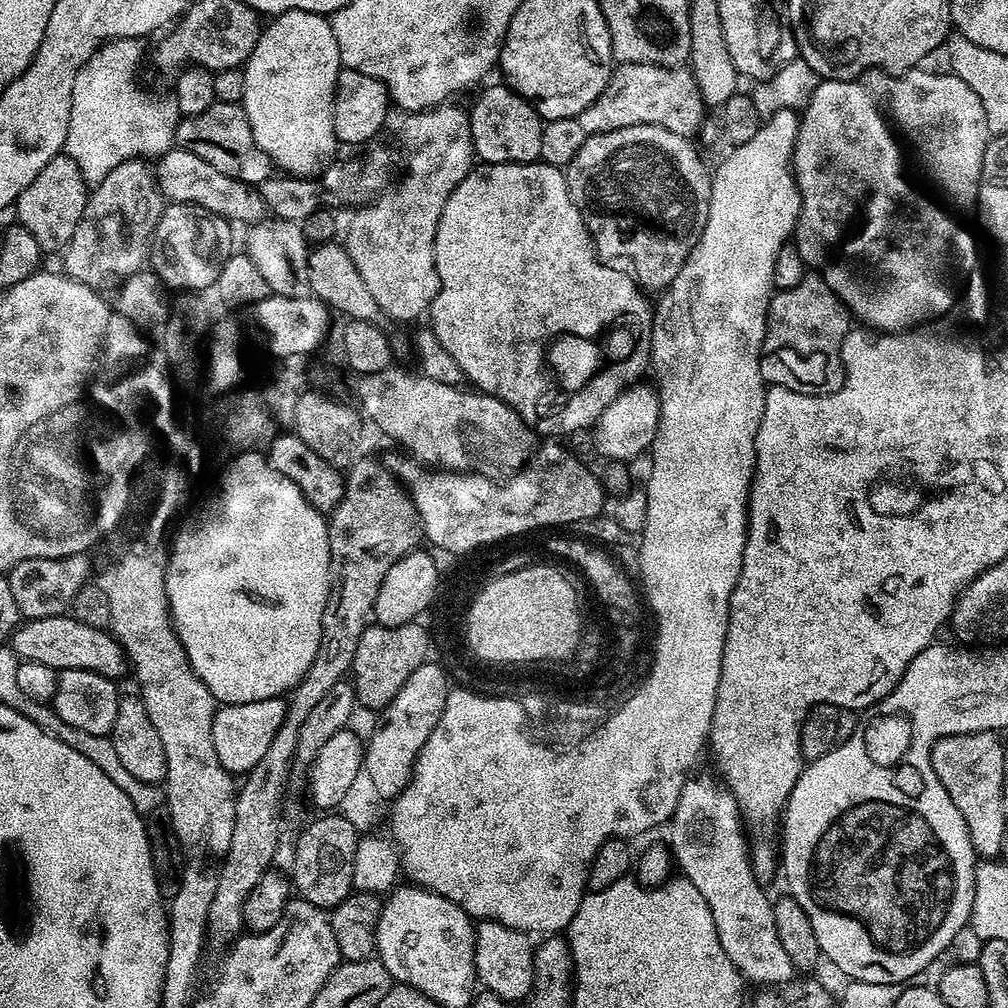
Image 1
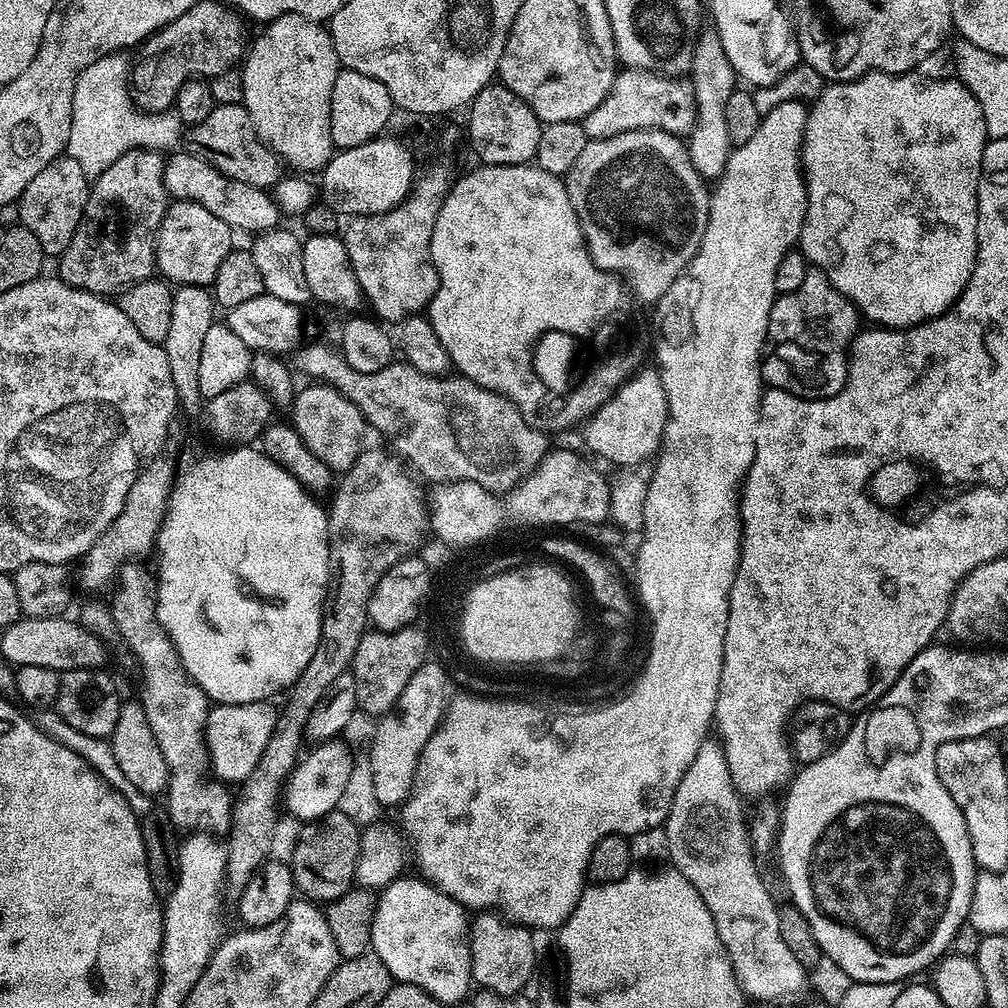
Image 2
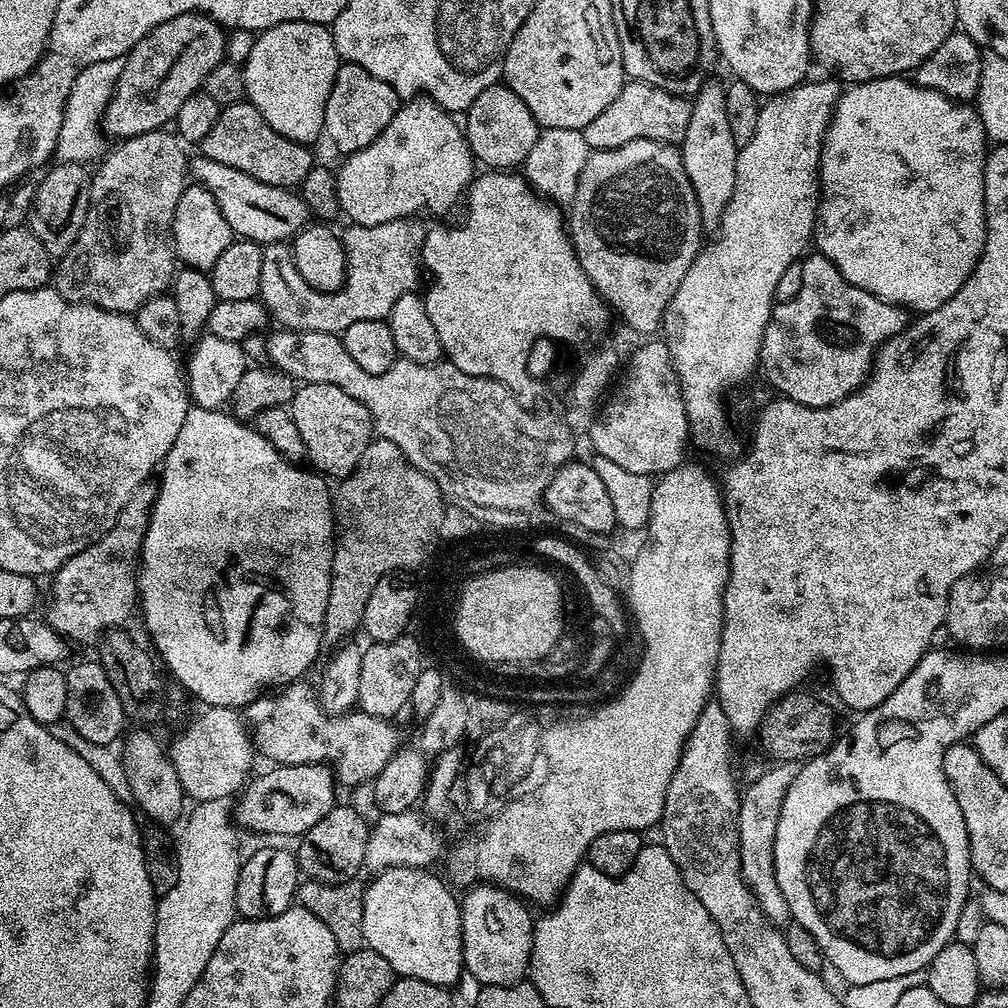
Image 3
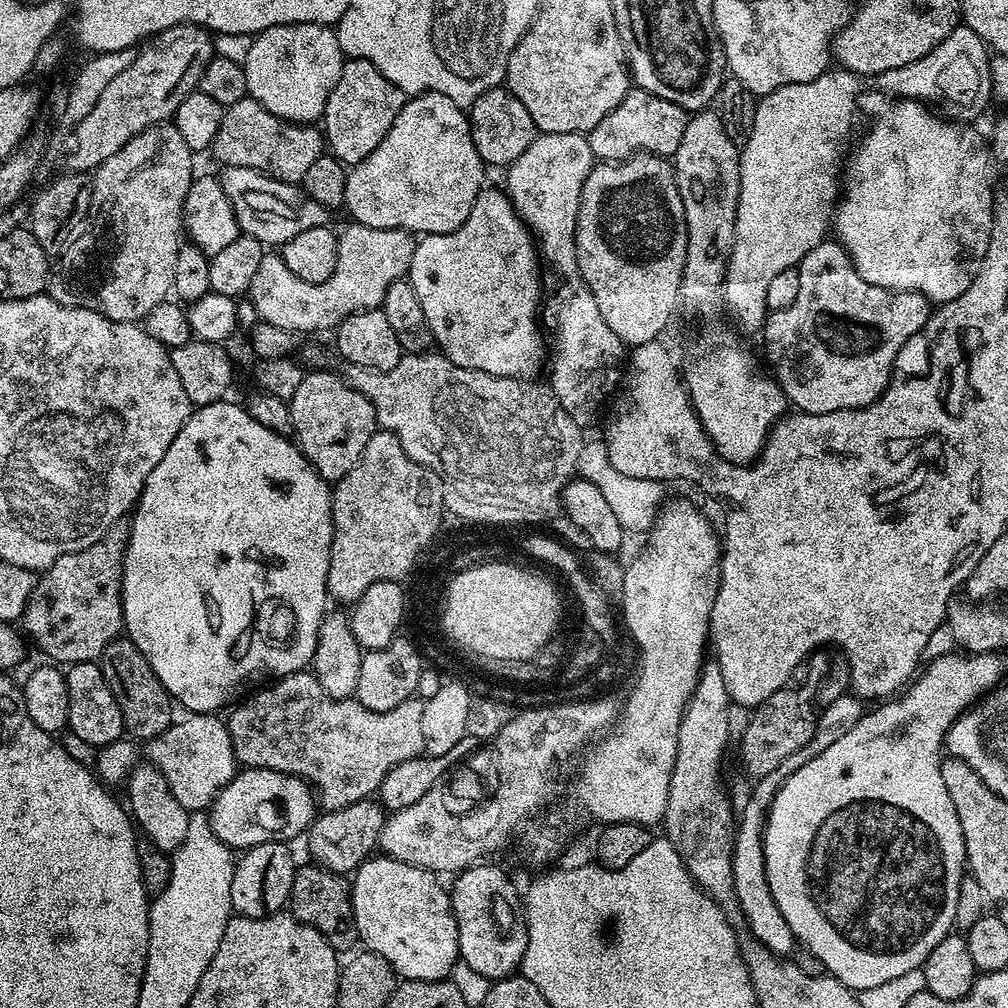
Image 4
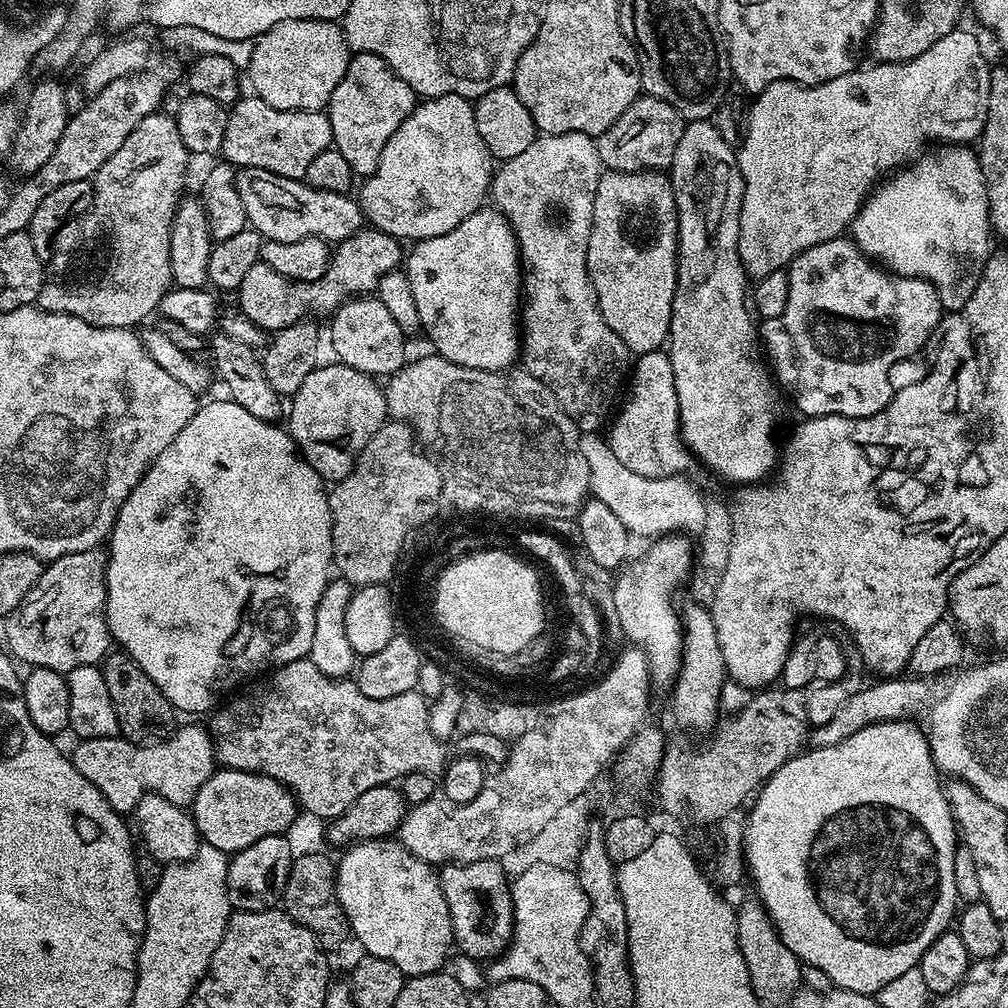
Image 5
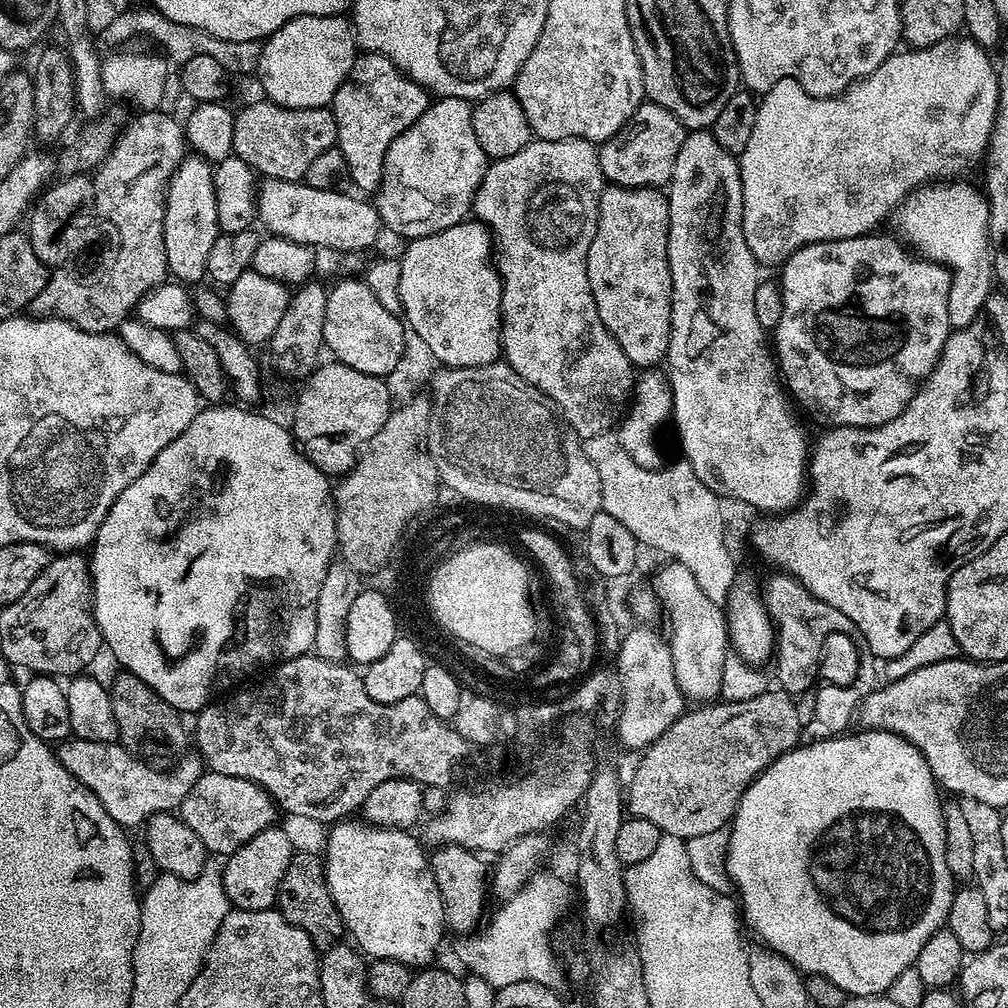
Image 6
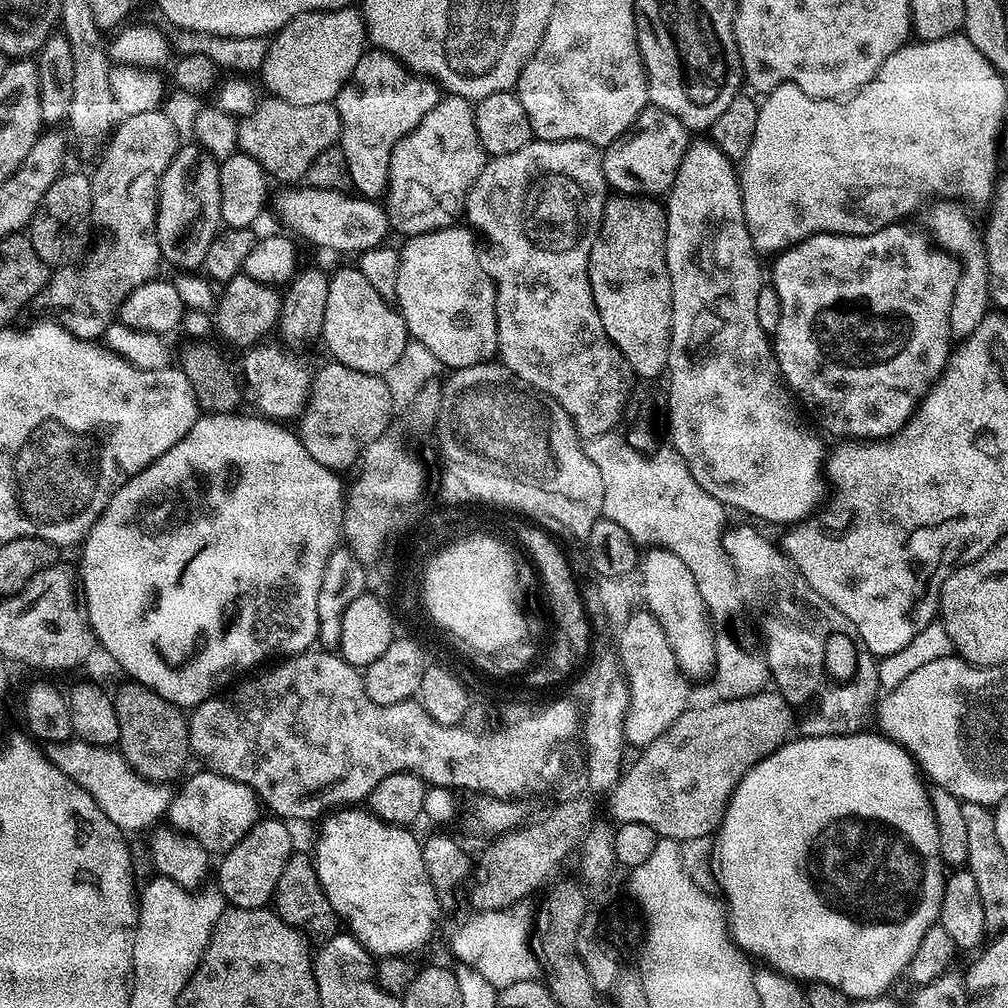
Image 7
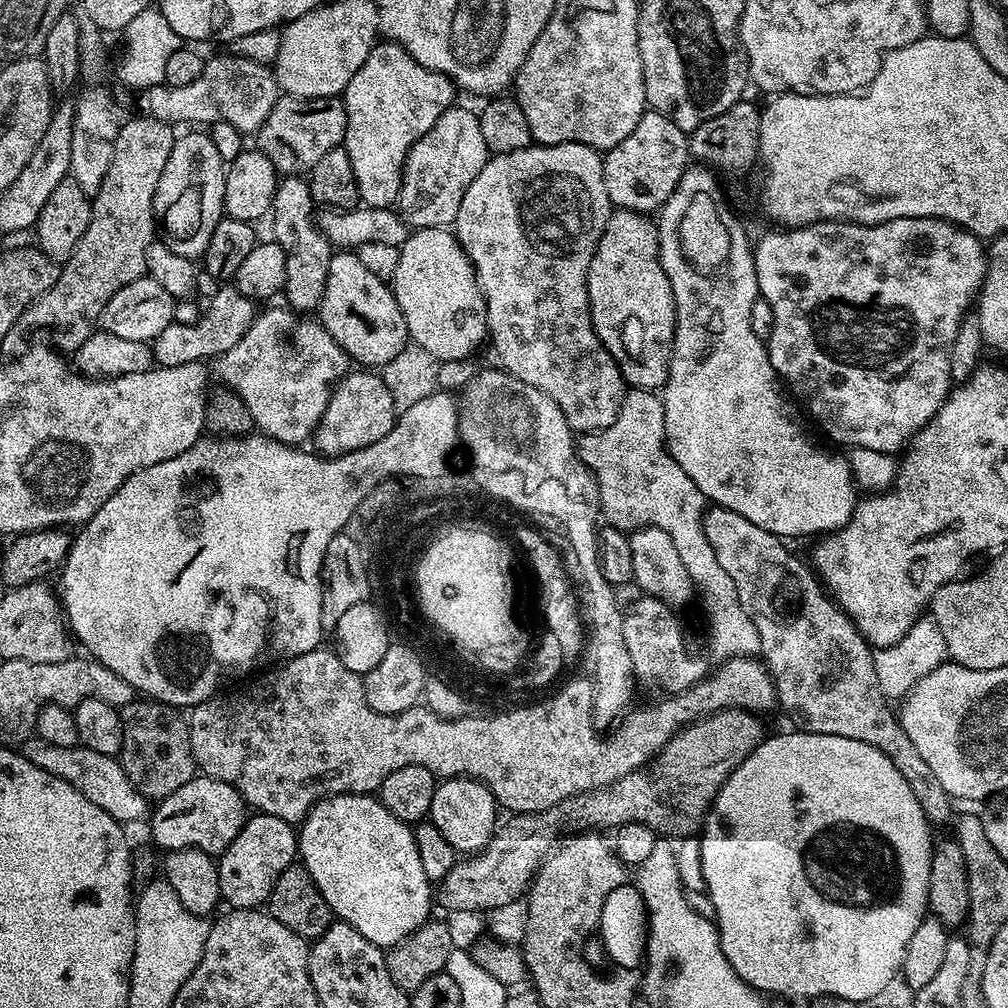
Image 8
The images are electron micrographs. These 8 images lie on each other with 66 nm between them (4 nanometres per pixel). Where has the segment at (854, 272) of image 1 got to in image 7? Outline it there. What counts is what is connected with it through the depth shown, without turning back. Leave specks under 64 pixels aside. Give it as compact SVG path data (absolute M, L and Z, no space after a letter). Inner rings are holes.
M944 206L941 208L944 209L941 210L940 217L936 220L936 232L945 240L943 243L947 245L953 253L959 254L962 257L960 282L958 284L958 290L954 294L954 302L952 303L952 334L957 341L964 342L976 333L978 326L990 312L988 263L986 262L982 236L978 228L975 228L975 226L956 209L959 207Z

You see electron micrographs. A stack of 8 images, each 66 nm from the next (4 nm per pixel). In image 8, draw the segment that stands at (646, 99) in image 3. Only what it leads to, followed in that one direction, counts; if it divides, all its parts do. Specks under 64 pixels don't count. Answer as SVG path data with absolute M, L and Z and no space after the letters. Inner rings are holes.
M648 110L638 122L638 126L634 126L634 130L630 130L630 134L626 134L626 138L622 138L622 142L618 142L618 146L607 149L603 153L602 159L606 194L612 199L613 205L617 209L628 208L632 212L652 214L663 208L670 198L670 194L674 194L684 169L689 167L690 140L670 117L655 110Z

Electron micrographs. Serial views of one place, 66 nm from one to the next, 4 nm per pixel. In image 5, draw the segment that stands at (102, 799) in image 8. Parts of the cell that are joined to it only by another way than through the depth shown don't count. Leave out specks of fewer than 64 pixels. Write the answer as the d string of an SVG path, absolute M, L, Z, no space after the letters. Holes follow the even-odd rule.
M188 724L185 728L177 727L167 740L151 744L131 744L123 736L110 738L90 738L80 740L77 748L70 752L70 759L78 774L86 778L102 794L104 803L109 804L115 812L121 814L135 813L136 804L145 794L155 794L174 802L179 808L187 809L191 805L196 792L217 771L216 750L212 747L212 737L207 727L199 728L196 724Z

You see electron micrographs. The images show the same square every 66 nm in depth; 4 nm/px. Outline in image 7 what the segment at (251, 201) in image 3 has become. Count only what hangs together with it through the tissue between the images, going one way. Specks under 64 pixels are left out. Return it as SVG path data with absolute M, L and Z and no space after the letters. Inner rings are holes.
M301 188L301 192L288 192L280 200L280 214L292 226L293 233L298 232L320 248L353 254L381 247L387 241L384 239L390 235L388 213L377 201L365 200L356 194Z

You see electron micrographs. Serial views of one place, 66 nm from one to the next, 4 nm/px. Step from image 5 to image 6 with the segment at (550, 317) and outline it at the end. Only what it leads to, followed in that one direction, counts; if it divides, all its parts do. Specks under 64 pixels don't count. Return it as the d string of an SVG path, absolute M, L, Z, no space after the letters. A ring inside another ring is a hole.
M533 139L532 143L518 150L518 154L510 154L510 158L494 160L487 165L485 176L477 188L471 206L475 219L488 229L498 249L494 256L494 267L500 274L500 346L503 359L523 380L530 382L530 386L542 390L542 394L546 394L556 403L557 408L564 413L564 419L579 434L581 441L594 438L594 434L602 434L615 429L634 391L634 365L630 362L630 358L626 358L622 346L618 346L616 339L606 330L602 318L598 318L598 306L594 302L594 294L590 290L590 278L588 277L588 251L590 242L594 242L600 213L600 195L605 187L606 181L600 169L600 154L597 145L588 140Z

